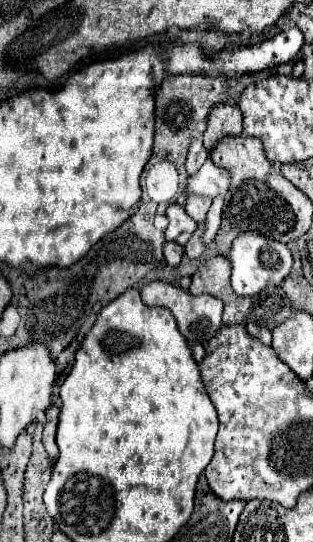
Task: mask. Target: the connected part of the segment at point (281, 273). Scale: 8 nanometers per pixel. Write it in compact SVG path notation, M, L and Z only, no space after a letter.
M244 231L234 239L234 245L228 253L228 261L232 263L232 289L238 295L258 295L266 287L282 285L292 269L292 253L284 243L266 239L260 233Z

